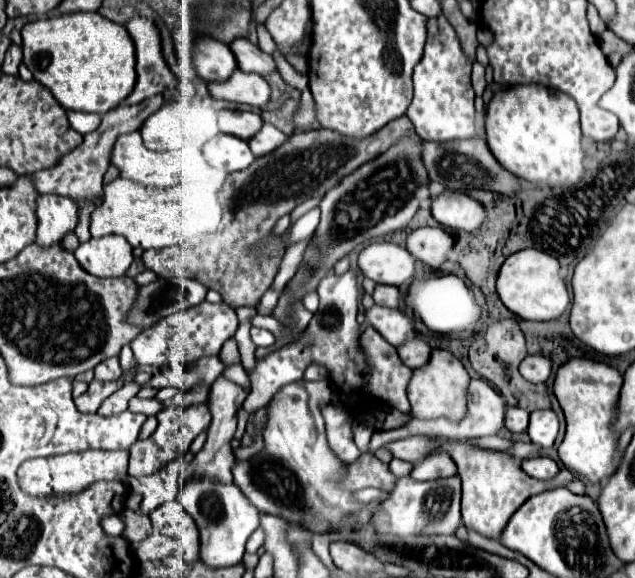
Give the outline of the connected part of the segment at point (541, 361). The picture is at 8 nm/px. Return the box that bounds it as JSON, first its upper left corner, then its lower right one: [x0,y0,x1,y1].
[519,356,553,382]

